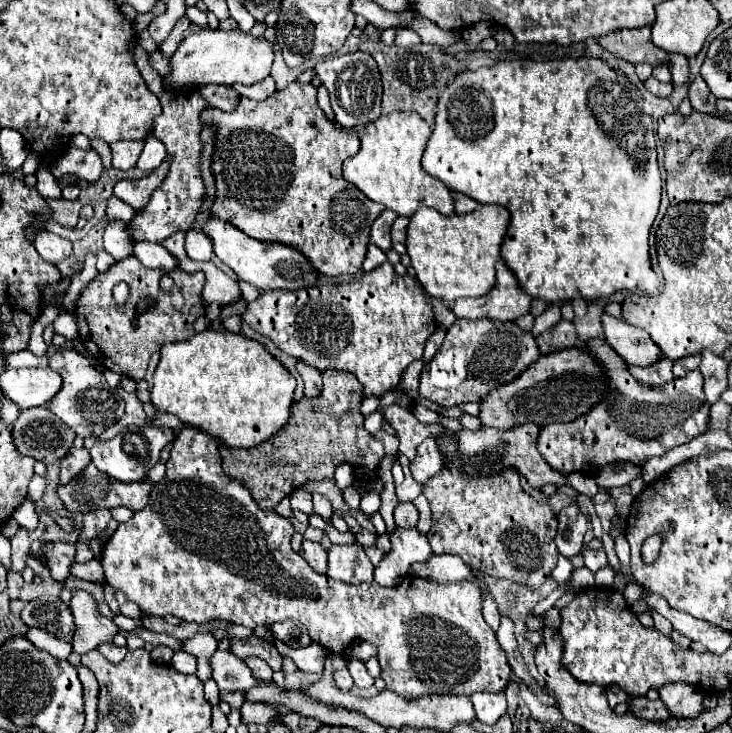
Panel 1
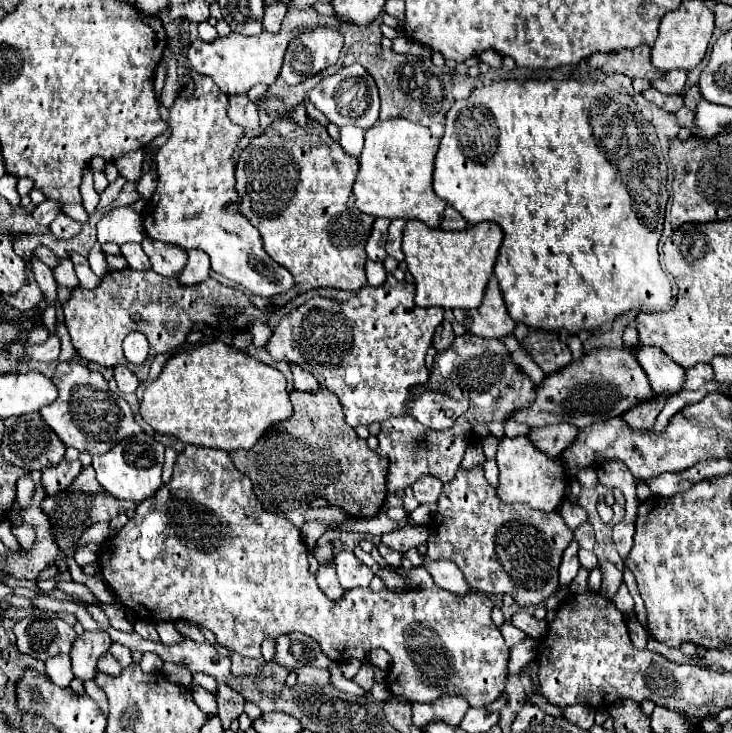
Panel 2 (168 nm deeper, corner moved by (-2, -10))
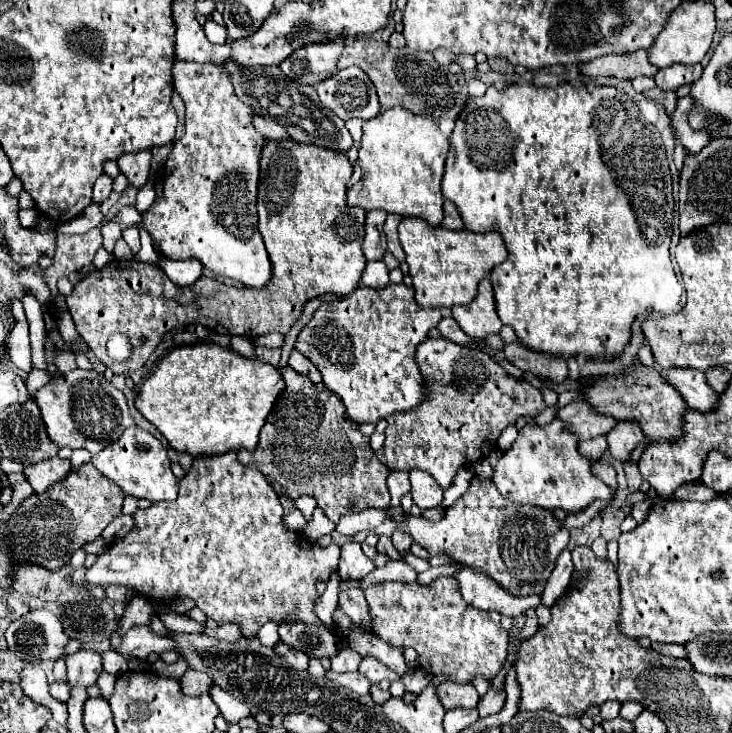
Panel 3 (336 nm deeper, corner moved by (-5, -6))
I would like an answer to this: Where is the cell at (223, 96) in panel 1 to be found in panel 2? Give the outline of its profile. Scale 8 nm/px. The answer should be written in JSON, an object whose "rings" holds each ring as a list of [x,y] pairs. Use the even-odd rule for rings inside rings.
{"rings":[[[230,95],[228,97],[228,117],[248,131],[258,129],[256,103],[252,103],[248,99],[248,95]]]}

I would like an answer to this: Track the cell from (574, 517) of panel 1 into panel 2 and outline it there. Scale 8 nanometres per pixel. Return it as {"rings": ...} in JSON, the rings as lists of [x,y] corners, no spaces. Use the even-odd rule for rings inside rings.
{"rings":[[[572,541],[572,543],[566,547],[564,555],[562,555],[562,565],[560,565],[560,583],[562,583],[562,585],[568,585],[568,583],[576,577],[576,573],[578,573],[578,569],[580,569],[578,549],[580,549],[578,543]]]}

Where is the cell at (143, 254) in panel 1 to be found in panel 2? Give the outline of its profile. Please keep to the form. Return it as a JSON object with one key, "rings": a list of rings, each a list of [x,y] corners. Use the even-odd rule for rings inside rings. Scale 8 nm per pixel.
{"rings":[[[126,243],[122,245],[122,255],[126,257],[128,265],[136,271],[146,271],[150,269],[150,261],[148,261],[148,255],[142,251],[142,247],[138,243]]]}

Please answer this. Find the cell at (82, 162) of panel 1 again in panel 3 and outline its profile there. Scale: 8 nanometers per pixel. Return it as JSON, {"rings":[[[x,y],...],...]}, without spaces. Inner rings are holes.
{"rings":[[[105,173],[97,179],[95,191],[93,191],[93,203],[101,205],[101,203],[109,197],[109,193],[111,193],[111,183],[113,183],[113,179],[111,179],[109,175],[105,175]]]}

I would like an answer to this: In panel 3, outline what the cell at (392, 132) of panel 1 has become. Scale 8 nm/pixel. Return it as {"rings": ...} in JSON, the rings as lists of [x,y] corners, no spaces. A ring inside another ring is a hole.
{"rings":[[[403,107],[381,111],[375,119],[363,123],[363,137],[359,145],[359,165],[363,177],[347,191],[347,205],[361,207],[365,211],[383,209],[387,213],[397,213],[401,217],[421,217],[433,227],[439,225],[443,219],[441,177],[445,171],[447,151],[449,151],[449,139],[439,131],[435,121],[423,115],[415,115]]]}

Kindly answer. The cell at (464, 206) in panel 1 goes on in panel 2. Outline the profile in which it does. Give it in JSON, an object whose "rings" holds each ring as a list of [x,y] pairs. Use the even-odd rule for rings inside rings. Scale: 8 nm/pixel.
{"rings":[[[446,207],[444,211],[444,219],[442,219],[442,229],[444,231],[454,231],[454,229],[466,229],[468,221],[464,221],[464,217],[454,209],[454,207]]]}

